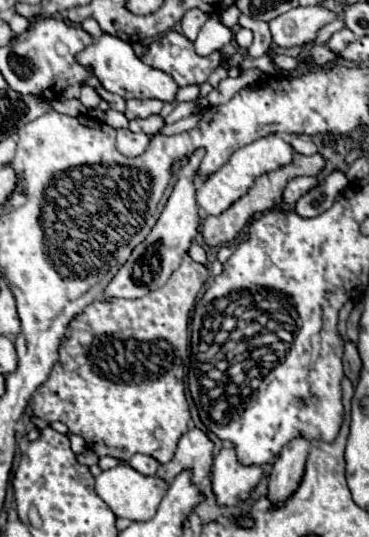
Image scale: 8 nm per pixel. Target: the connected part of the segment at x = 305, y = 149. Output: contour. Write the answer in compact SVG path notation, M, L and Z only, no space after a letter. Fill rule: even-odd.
M293 137L293 139L291 139L291 145L293 145L293 149L295 149L297 153L301 153L301 155L313 155L313 153L317 153L317 145L315 145L315 141L309 139L309 137Z

